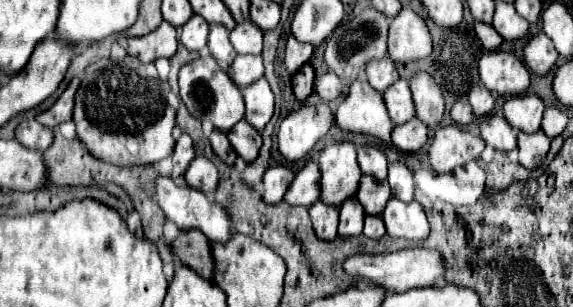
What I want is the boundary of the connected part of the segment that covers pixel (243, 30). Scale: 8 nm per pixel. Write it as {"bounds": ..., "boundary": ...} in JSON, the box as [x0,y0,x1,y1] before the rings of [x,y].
{"bounds":[230,21,264,55],"boundary":[[[244,21],[236,25],[230,33],[230,43],[240,55],[260,55],[262,39],[264,39],[264,33],[252,21]]]}

